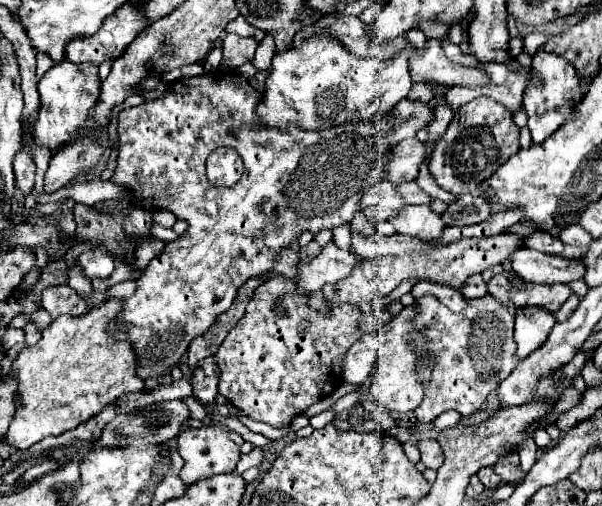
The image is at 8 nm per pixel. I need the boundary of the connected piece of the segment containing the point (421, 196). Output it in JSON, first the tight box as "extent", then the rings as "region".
{"extent":[397,181,431,205],"region":[[[413,181],[413,183],[403,183],[403,185],[397,185],[397,191],[401,191],[403,199],[413,205],[413,203],[431,203],[431,197]]]}

